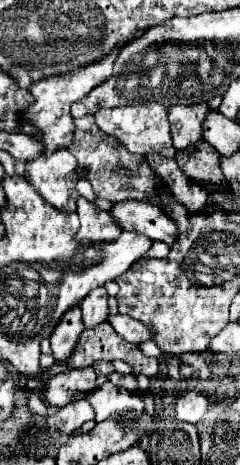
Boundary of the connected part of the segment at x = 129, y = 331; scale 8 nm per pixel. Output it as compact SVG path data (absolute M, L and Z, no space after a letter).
M121 313L107 315L107 323L129 343L141 343L141 341L151 339L149 329L145 325L141 325L137 319L131 319L127 315L121 315Z

